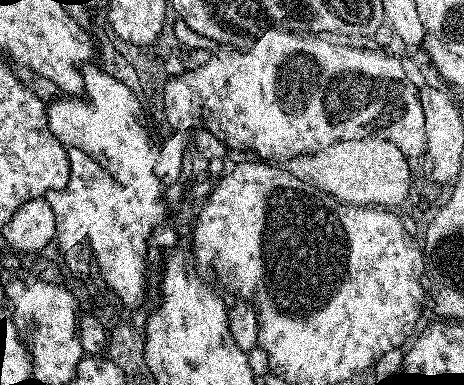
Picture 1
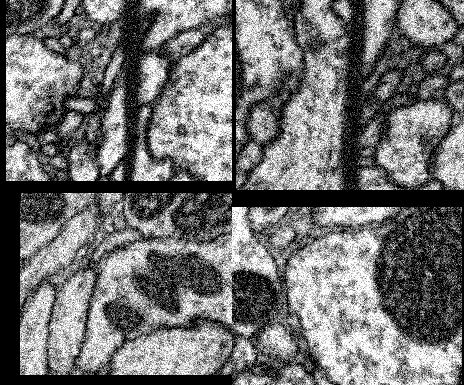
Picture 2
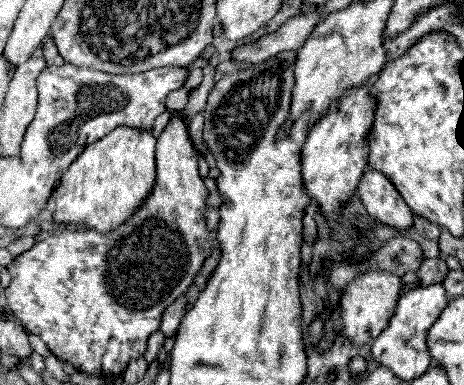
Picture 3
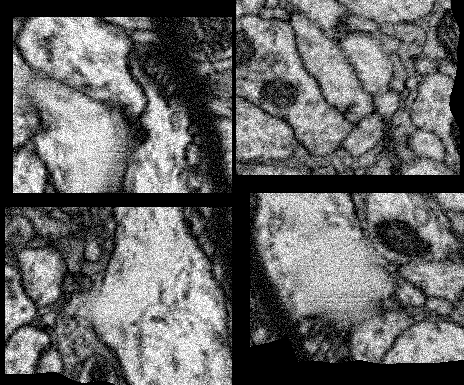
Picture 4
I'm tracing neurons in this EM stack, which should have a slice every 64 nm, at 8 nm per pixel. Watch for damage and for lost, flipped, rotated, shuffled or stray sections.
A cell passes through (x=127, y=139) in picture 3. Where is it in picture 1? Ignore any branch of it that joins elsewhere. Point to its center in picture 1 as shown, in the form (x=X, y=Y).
(x=368, y=173)

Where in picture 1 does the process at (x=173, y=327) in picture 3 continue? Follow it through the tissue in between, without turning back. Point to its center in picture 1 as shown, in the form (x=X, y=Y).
(x=243, y=326)

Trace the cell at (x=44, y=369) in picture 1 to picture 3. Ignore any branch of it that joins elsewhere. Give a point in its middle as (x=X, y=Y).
(x=400, y=347)

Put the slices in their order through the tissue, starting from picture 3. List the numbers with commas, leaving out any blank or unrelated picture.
3, 4, 2, 1

